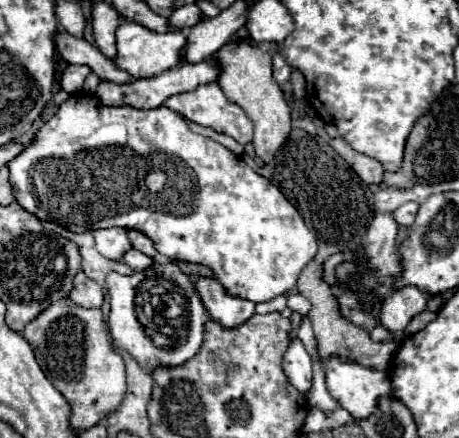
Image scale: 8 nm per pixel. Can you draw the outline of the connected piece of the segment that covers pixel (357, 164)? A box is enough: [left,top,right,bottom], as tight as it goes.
[329,137,383,185]

